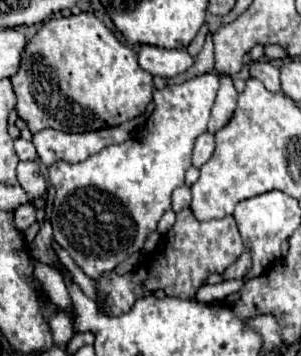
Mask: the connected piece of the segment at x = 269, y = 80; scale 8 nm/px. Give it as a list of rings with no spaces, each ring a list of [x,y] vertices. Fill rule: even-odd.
[[[253,62],[253,64],[249,66],[249,72],[251,72],[253,78],[261,80],[267,90],[271,90],[271,92],[281,92],[281,86],[279,86],[279,68],[275,68],[273,64]]]

